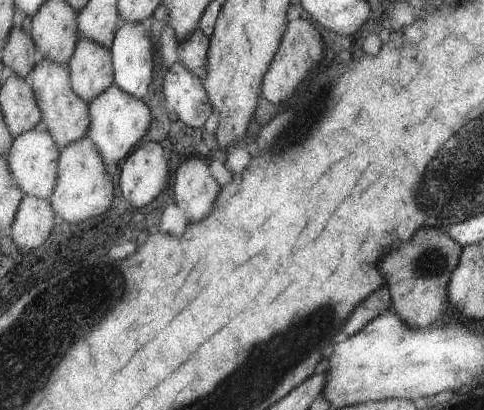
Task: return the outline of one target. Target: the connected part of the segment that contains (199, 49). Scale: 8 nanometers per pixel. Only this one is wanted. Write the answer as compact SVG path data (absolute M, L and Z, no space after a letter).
M198 29L186 38L186 42L179 42L178 44L178 61L200 80L206 78L208 46L209 38Z

